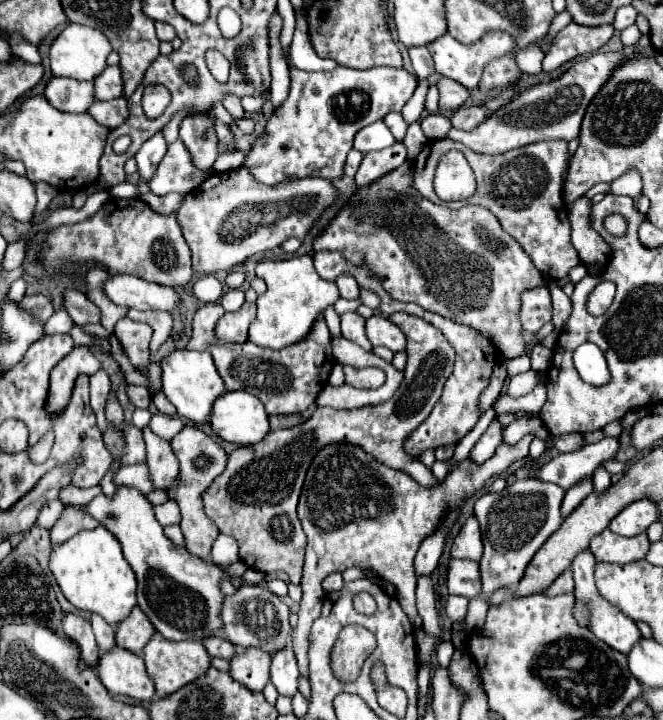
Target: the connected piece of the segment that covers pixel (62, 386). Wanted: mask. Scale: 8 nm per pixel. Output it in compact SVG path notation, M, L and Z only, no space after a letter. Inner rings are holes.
M74 346L74 350L62 358L52 369L49 380L48 414L61 413L68 400L70 392L74 388L74 382L80 374L94 374L100 370L100 362L94 358L94 354L86 346Z

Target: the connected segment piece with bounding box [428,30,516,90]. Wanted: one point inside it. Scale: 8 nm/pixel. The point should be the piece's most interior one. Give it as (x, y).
(464, 63)

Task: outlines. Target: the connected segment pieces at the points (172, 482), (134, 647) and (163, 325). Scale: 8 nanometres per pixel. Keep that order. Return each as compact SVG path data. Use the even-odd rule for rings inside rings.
M144 428L144 442L148 448L148 466L156 488L172 488L178 484L180 462L174 456L170 442L154 436L150 428Z
M136 606L128 618L124 618L118 626L116 626L116 646L126 648L134 654L140 654L142 648L146 646L146 642L150 640L150 636L154 634L154 626L150 624L150 620L146 618L146 614Z
M128 310L128 318L150 324L154 330L154 336L152 336L152 342L150 342L150 354L154 356L158 352L158 348L170 336L170 330L172 330L172 316L170 316L170 312L160 310L149 312Z

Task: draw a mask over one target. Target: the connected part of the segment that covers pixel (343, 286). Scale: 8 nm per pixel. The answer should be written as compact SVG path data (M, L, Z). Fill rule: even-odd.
M340 276L336 280L336 286L338 286L342 298L348 298L348 300L360 298L360 288L358 288L358 284L356 284L356 280L352 276Z

